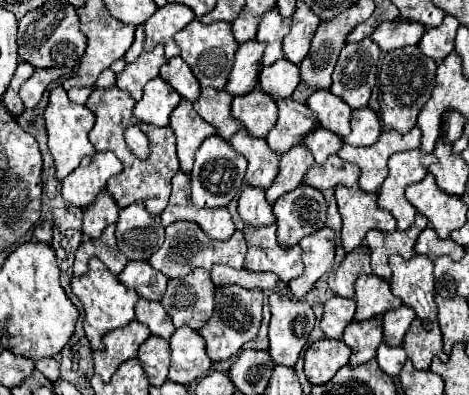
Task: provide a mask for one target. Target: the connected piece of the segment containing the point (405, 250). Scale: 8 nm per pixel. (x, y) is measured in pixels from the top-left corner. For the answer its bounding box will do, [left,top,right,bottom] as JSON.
[367,214,427,280]

